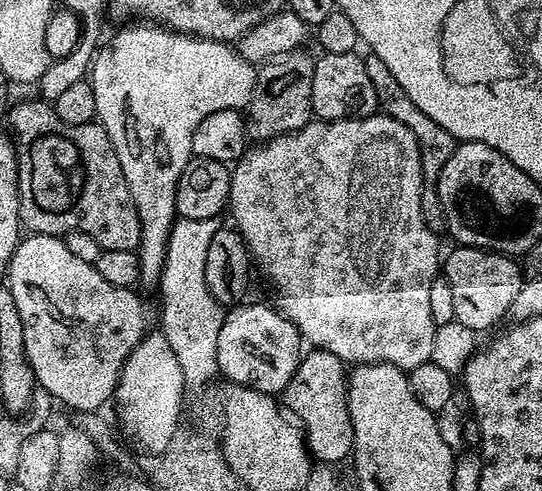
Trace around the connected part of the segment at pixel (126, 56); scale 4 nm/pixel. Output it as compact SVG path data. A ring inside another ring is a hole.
M127 24L124 30L119 30L111 38L111 46L104 45L95 55L89 71L89 81L93 88L93 96L97 99L97 112L95 117L98 125L109 136L113 148L117 152L117 160L121 160L121 172L125 172L125 180L129 184L129 192L133 196L133 204L137 204L137 216L141 220L141 240L139 241L139 277L142 285L154 287L163 274L165 254L167 252L167 241L171 235L173 224L177 221L175 212L175 189L181 172L187 167L193 155L191 145L193 144L193 132L205 120L205 116L213 116L213 112L222 110L242 111L247 103L251 101L251 93L255 87L256 67L239 55L238 49L232 48L225 42L212 42L209 38L197 38L189 34L177 34L174 30L158 24Z

